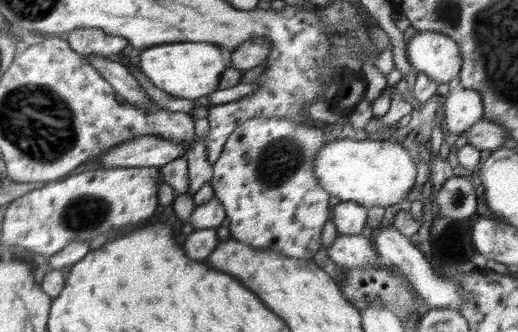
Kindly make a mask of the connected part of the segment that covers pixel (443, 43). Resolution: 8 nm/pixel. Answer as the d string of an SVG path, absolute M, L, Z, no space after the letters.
M419 31L405 49L409 63L415 66L417 72L424 72L436 82L451 82L461 70L459 46L444 34Z

